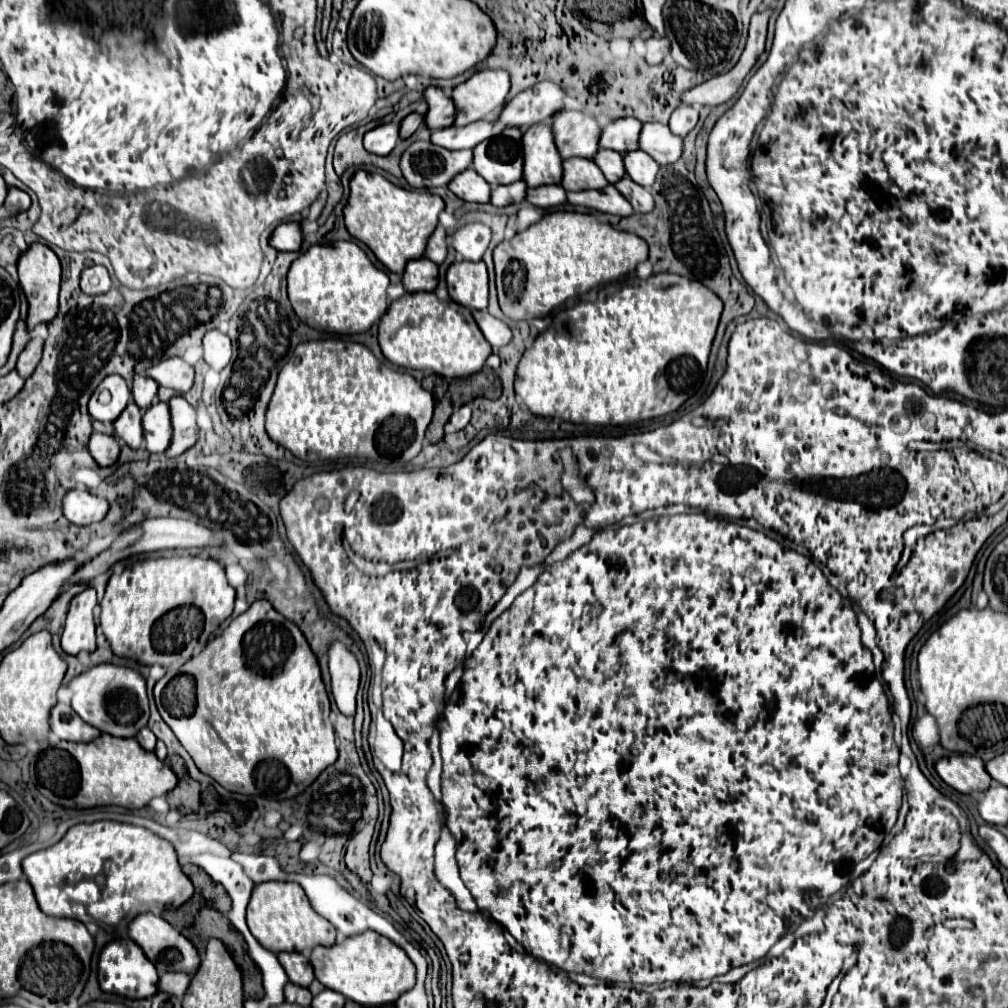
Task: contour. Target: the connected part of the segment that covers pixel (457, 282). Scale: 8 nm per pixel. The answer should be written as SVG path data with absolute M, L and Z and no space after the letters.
M453 262L447 270L447 286L453 302L467 308L487 308L487 266L485 262Z

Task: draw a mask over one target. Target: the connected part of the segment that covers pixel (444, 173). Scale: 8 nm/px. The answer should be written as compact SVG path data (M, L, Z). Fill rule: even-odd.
M417 140L401 154L401 172L413 188L445 186L457 172L471 166L471 150L447 150Z

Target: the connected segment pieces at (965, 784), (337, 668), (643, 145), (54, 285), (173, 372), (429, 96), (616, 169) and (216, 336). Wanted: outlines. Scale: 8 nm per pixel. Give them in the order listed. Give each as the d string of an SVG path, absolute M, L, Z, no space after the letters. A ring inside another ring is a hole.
M951 754L941 758L935 768L945 784L963 794L987 790L991 784L991 776L985 772L985 764L977 756Z
M335 642L329 648L329 670L331 670L331 686L337 708L345 716L355 716L359 664L355 656L341 642Z
M645 122L639 134L639 148L659 164L673 164L683 152L683 140L671 134L665 124Z
M33 242L27 252L21 254L19 262L19 286L27 296L29 302L29 316L27 316L27 326L29 330L39 324L39 322L49 322L57 314L57 304L59 304L59 286L61 286L61 264L57 254L41 242Z
M177 356L149 368L147 376L151 376L159 386L171 388L179 394L185 394L193 386L193 366Z
M429 86L429 88L425 88L423 98L425 98L425 102L427 102L425 124L427 124L429 130L447 128L447 126L453 124L455 104L451 104L449 96L445 96L441 88L437 88L437 86Z
M601 148L597 154L595 154L595 164L599 166L599 170L603 172L603 176L613 184L617 180L621 180L621 176L625 176L625 168L621 164L621 154L619 152L613 152L613 150L605 150Z
M209 330L203 336L203 356L205 356L205 362L211 368L223 370L231 360L231 340L229 340L229 336L219 332L219 330Z

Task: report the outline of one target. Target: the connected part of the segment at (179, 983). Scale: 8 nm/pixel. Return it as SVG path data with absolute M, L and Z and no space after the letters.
M167 972L165 976L159 978L159 988L171 996L177 996L177 998L183 998L189 982L191 982L191 976L185 976L185 972Z

